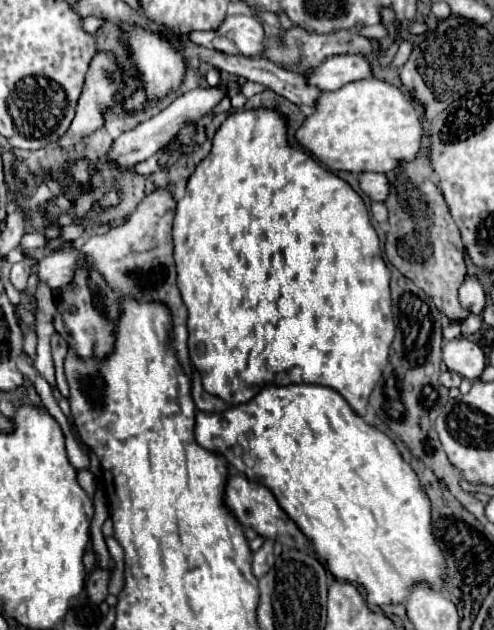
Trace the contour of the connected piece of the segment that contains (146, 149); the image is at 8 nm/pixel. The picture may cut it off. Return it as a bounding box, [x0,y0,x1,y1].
[109,87,225,169]

